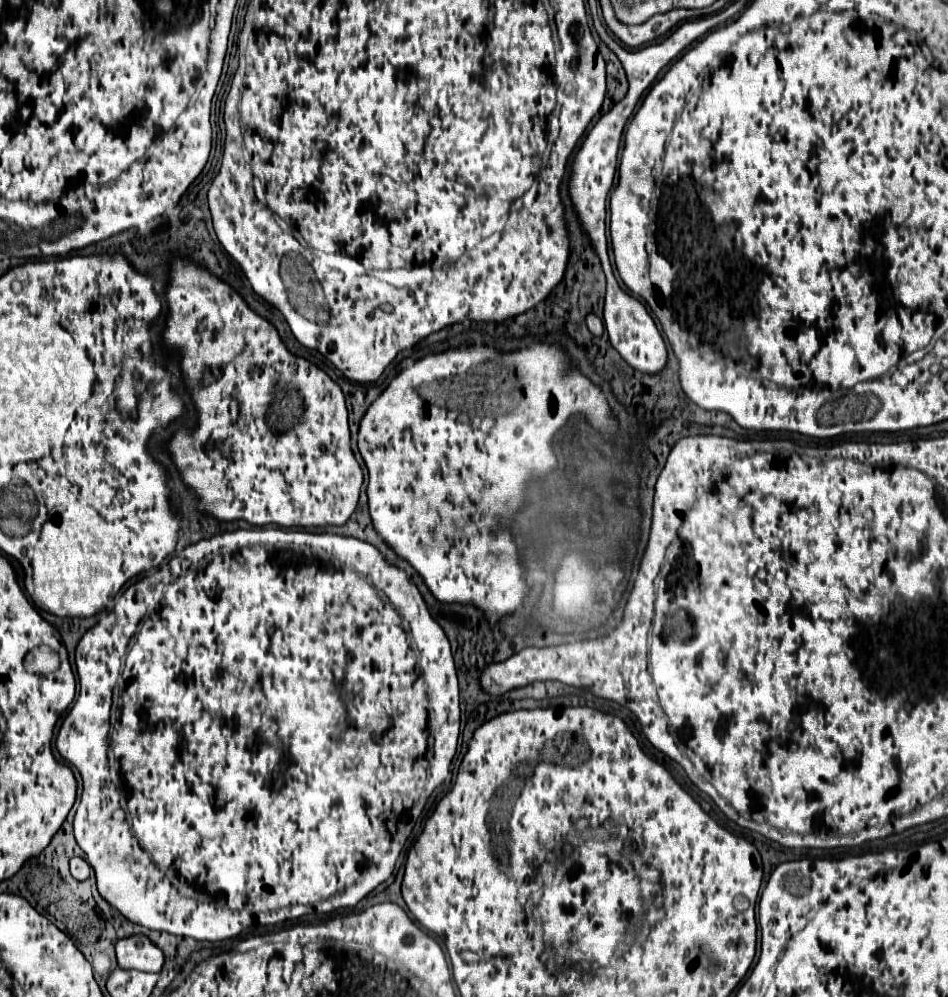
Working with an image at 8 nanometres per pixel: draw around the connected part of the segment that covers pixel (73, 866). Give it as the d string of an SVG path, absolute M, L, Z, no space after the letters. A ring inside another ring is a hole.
M82 857L70 859L70 871L72 871L72 877L78 881L86 881L92 875L92 867Z

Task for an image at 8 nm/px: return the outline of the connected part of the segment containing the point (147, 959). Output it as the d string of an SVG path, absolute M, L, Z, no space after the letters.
M132 935L120 939L116 943L116 957L122 969L136 969L148 973L158 973L164 963L162 951L146 935Z

